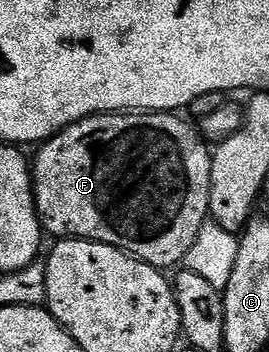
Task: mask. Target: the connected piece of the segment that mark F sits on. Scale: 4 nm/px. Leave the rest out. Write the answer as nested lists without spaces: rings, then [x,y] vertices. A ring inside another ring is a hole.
[[[119,111],[116,113],[96,113],[85,117],[83,121],[72,123],[67,129],[57,133],[45,142],[32,157],[32,180],[34,183],[34,206],[38,208],[38,220],[43,230],[54,239],[77,239],[79,241],[99,241],[126,253],[140,258],[153,269],[170,271],[173,265],[187,260],[192,251],[192,243],[196,243],[196,235],[208,223],[210,216],[210,192],[212,191],[212,149],[203,141],[202,134],[189,120],[181,121],[181,116],[170,111]]]

